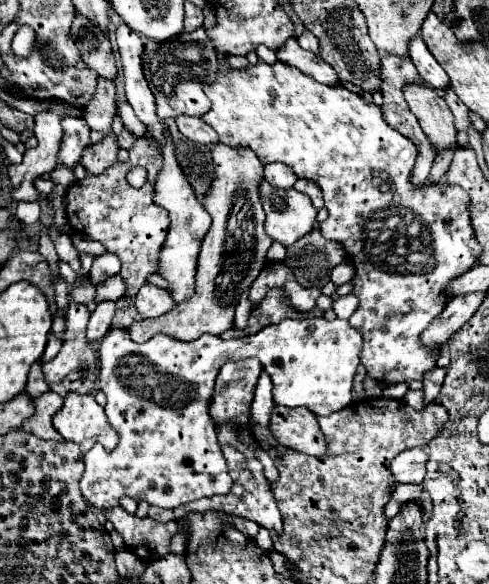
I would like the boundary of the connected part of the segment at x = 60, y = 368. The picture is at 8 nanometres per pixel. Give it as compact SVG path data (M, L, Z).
M70 299L70 307L68 307L68 313L66 313L64 345L62 345L60 353L52 361L44 363L44 367L42 367L42 371L46 375L46 383L50 385L50 389L54 393L58 393L62 397L70 391L74 391L74 393L92 393L94 387L96 387L96 359L98 359L98 355L96 355L94 345L86 337L88 319L90 319L88 307Z

